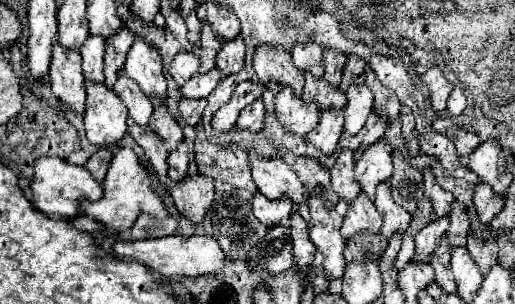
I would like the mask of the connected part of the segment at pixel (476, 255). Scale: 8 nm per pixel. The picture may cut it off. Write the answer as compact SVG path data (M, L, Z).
M470 230L466 248L472 254L472 260L480 266L482 274L488 274L488 266L494 266L498 262L498 244L494 238L492 240L478 240Z

